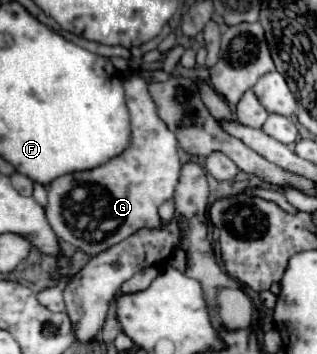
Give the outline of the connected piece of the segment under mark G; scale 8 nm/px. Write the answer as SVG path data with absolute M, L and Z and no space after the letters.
M129 76L123 80L125 86L125 96L127 96L127 108L131 108L131 146L119 154L117 158L109 160L107 164L93 168L89 172L77 172L77 174L67 174L49 184L49 202L45 206L45 216L57 234L59 240L65 240L79 250L83 250L89 256L95 256L121 240L129 238L135 234L139 228L157 228L163 222L157 216L157 208L173 198L177 180L179 180L179 170L181 170L181 160L177 152L177 138L175 134L161 122L157 116L157 108L147 92L147 82L141 76Z

